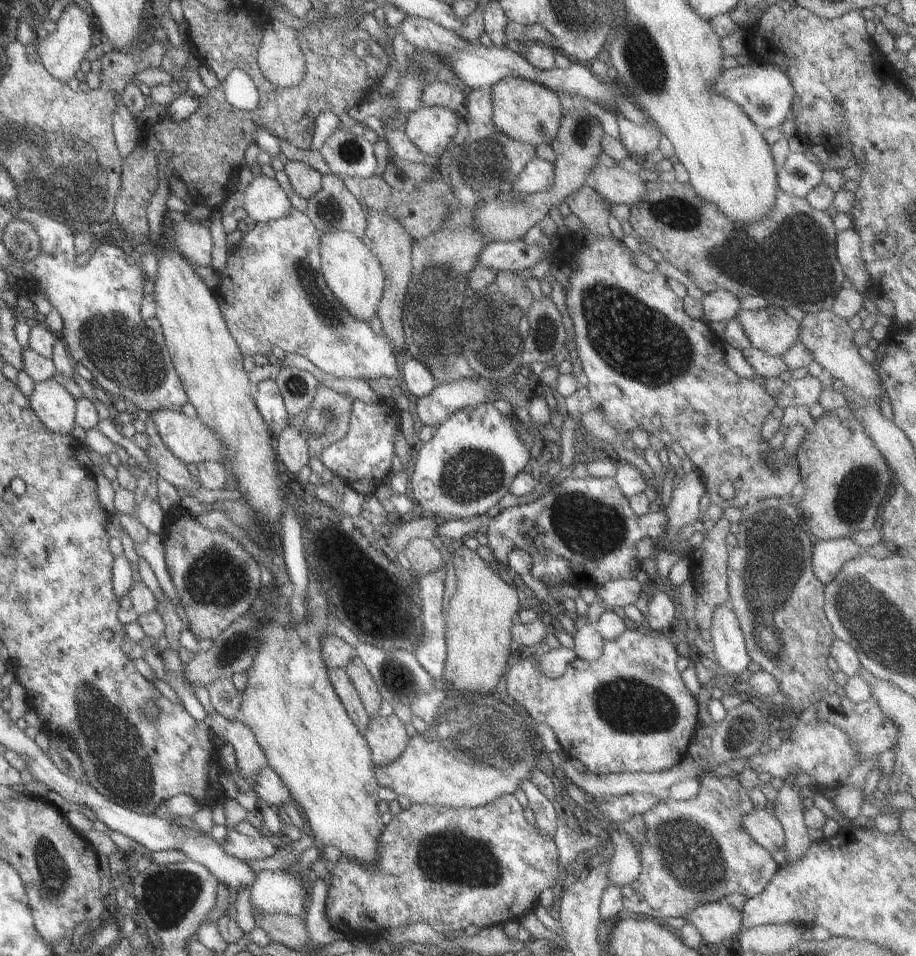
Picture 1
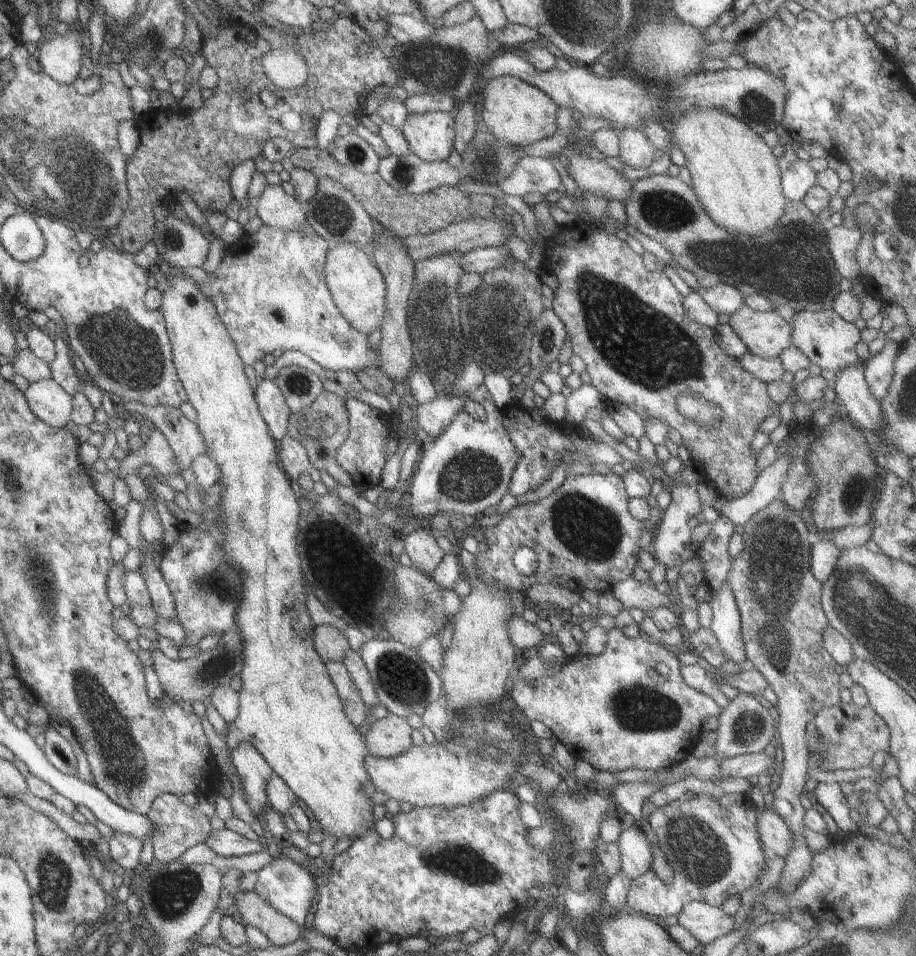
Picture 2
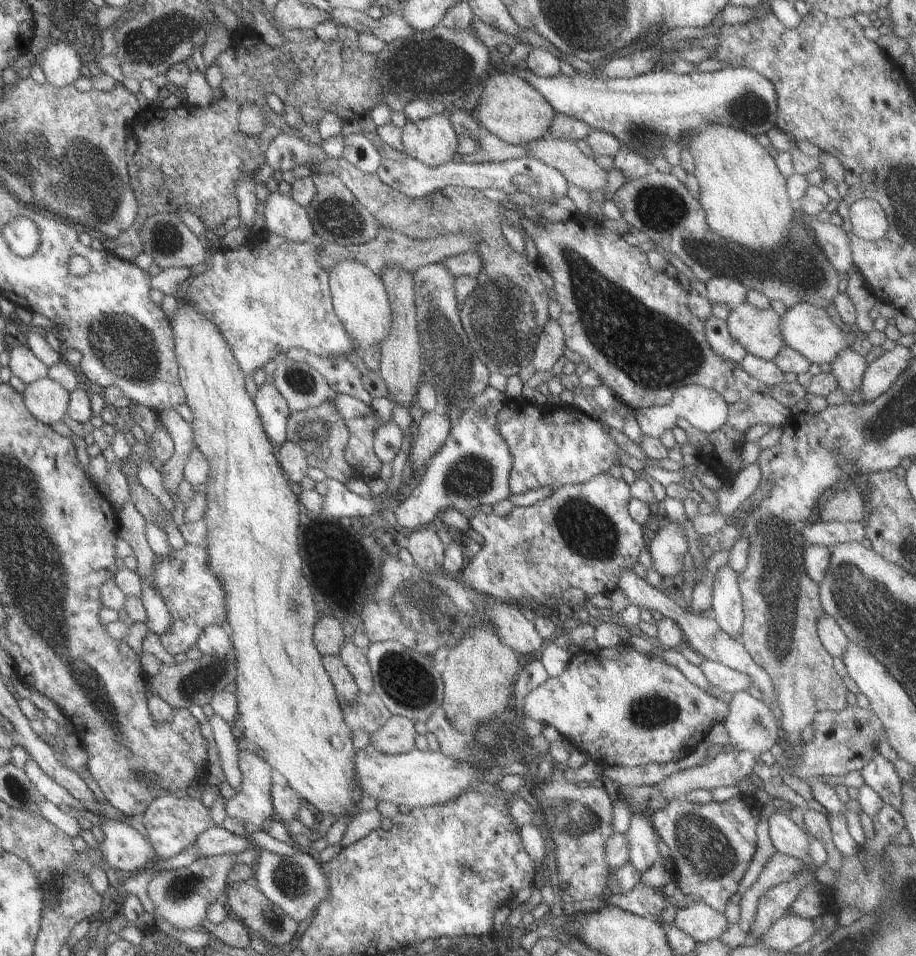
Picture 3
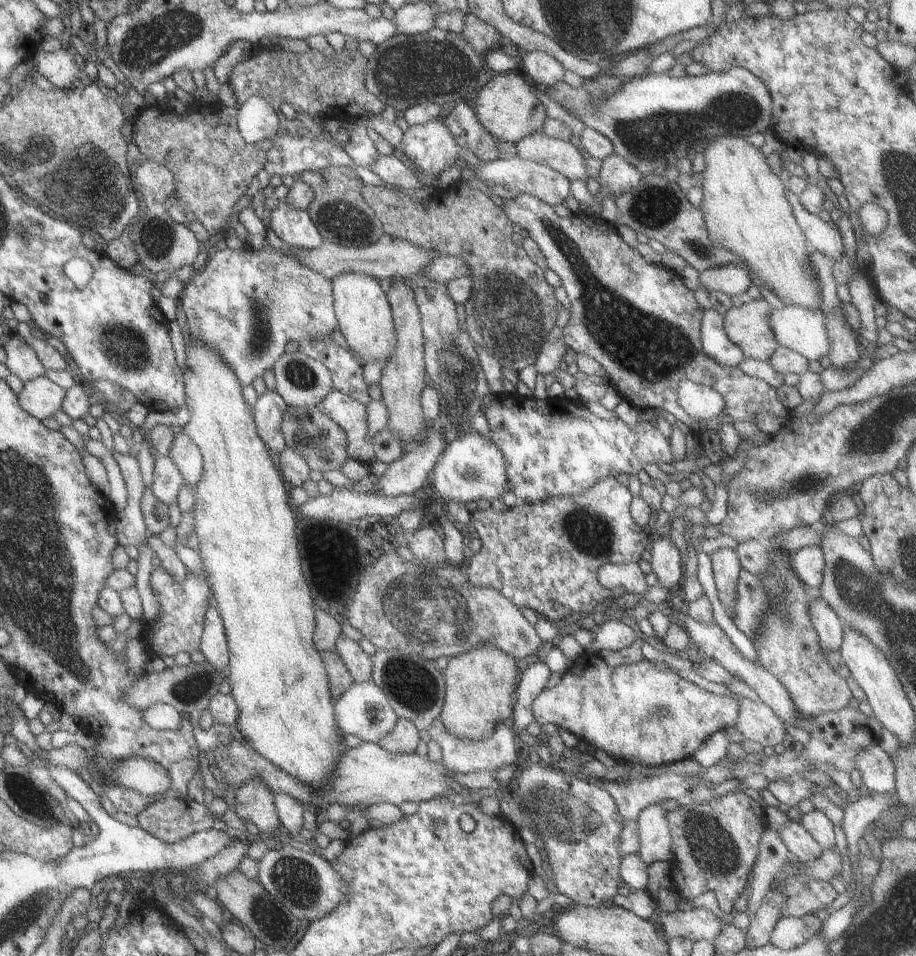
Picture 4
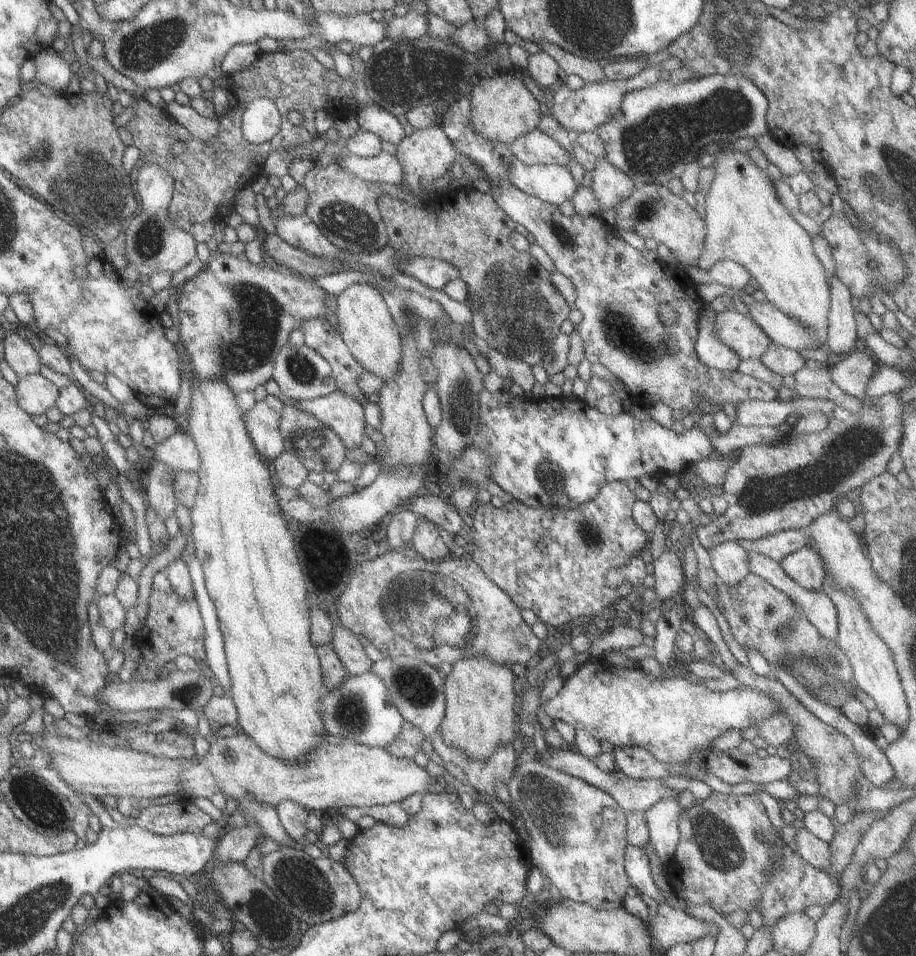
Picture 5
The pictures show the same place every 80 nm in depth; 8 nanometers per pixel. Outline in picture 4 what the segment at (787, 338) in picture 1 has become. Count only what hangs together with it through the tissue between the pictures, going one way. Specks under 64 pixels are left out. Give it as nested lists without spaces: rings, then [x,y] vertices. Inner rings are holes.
[[[746,299],[745,303],[737,307],[732,306],[723,314],[723,332],[733,342],[733,345],[743,352],[744,358],[767,360],[771,352],[775,350],[777,342],[775,342],[773,330],[769,328],[769,320],[767,320],[769,312],[771,308],[765,300]]]

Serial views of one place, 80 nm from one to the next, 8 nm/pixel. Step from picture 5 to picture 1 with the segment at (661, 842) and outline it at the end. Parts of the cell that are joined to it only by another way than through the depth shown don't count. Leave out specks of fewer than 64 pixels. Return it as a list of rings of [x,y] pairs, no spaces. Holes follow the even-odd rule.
[[[615,830],[610,832],[613,854],[605,868],[607,870],[606,886],[627,885],[639,874],[639,856],[637,856],[637,850],[633,850],[633,844],[628,838],[629,836],[623,832],[618,833]]]

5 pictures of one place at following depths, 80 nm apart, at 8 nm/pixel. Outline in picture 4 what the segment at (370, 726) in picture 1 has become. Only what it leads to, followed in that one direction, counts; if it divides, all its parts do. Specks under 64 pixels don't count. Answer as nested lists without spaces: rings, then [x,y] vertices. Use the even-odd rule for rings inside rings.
[[[398,718],[395,726],[377,740],[376,745],[386,752],[394,754],[410,754],[419,744],[420,736],[417,728],[403,718]]]

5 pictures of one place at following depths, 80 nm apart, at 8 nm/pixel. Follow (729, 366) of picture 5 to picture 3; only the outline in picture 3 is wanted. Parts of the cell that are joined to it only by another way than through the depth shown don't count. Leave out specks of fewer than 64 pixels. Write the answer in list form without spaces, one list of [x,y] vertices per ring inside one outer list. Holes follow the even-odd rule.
[[[709,316],[709,320],[705,320],[705,340],[709,342],[711,350],[715,354],[719,354],[721,358],[733,360],[733,363],[739,363],[741,358],[745,356],[745,350],[741,344],[731,339],[727,324],[715,316]]]

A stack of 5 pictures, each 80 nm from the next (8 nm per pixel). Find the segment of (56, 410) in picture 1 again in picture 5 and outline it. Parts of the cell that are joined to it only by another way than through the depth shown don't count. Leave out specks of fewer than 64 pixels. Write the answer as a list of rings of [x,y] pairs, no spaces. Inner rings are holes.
[[[38,373],[23,376],[13,388],[17,406],[29,417],[45,414],[54,406],[59,392],[49,380]]]

